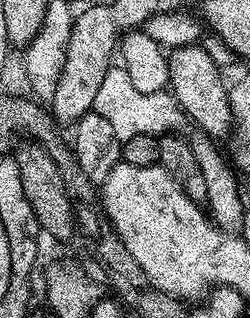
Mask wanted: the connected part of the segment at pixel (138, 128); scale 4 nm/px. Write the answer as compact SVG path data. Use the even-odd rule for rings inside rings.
M109 66L106 77L102 81L102 89L98 89L98 97L94 97L94 109L114 128L114 137L126 140L139 135L155 135L163 137L177 130L180 122L185 122L186 116L180 110L175 98L167 90L158 93L142 93L130 85L128 75L123 66Z

